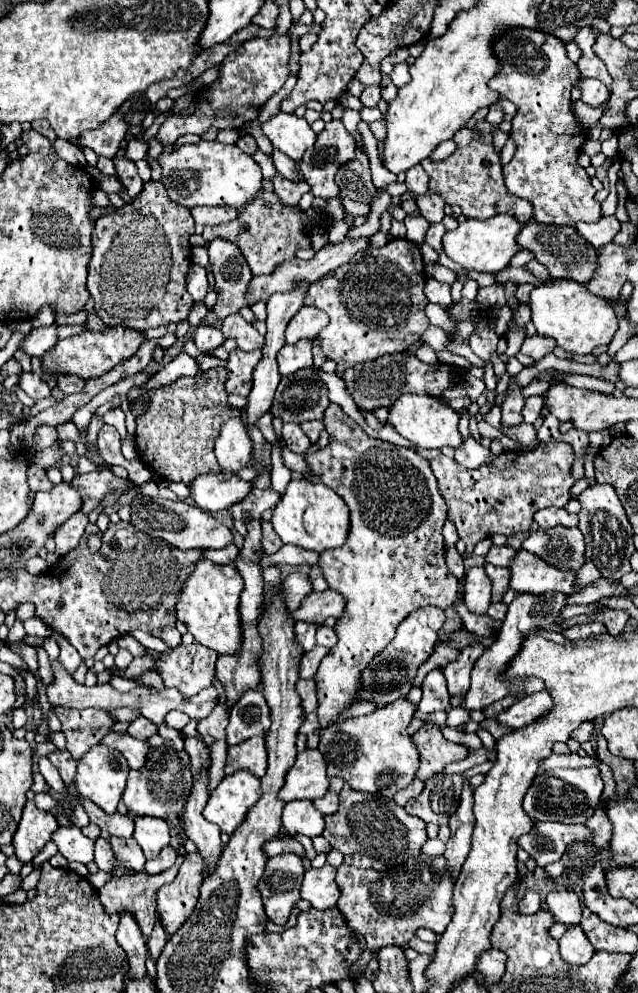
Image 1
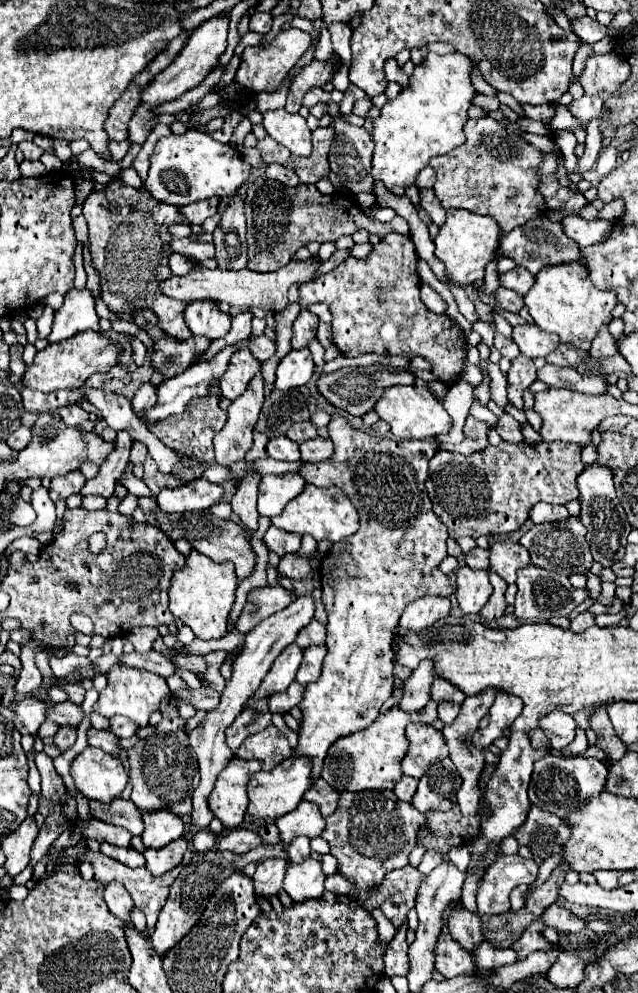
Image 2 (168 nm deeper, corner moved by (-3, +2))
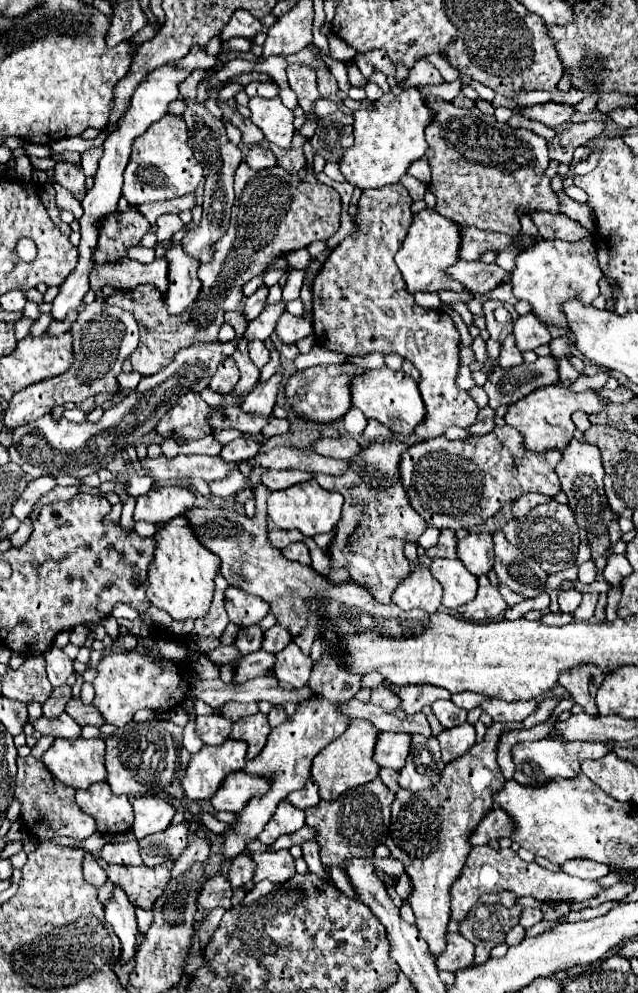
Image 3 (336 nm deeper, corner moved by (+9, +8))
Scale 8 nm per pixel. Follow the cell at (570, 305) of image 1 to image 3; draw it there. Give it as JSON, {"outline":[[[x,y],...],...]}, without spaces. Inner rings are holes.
{"outline":[[[591,237],[575,243],[541,239],[531,249],[517,255],[515,269],[511,275],[511,287],[517,299],[527,301],[531,305],[531,313],[543,325],[553,325],[571,331],[563,313],[563,303],[573,297],[579,297],[583,305],[593,303],[593,299],[599,295],[599,279],[601,269],[597,263],[595,243]]]}

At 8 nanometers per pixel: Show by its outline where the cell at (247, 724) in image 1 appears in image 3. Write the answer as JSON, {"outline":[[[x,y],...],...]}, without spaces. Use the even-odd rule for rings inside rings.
{"outline":[[[207,715],[197,717],[197,735],[205,745],[221,745],[229,739],[233,721],[221,717],[221,715]]]}

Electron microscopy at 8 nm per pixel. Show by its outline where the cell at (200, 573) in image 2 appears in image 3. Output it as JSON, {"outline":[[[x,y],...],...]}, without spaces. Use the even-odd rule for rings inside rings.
{"outline":[[[181,517],[171,519],[163,531],[155,533],[155,539],[157,539],[155,559],[149,567],[149,589],[147,589],[149,601],[155,607],[167,611],[175,621],[207,617],[215,589],[213,581],[219,571],[221,559],[203,545],[199,545],[189,525]]]}

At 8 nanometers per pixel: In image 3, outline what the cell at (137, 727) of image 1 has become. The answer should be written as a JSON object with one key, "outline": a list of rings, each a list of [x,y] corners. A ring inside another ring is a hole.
{"outline":[[[71,699],[67,705],[67,713],[79,721],[79,725],[95,725],[101,727],[105,723],[103,715],[99,713],[99,709],[95,709],[95,705],[83,705],[79,699]]]}

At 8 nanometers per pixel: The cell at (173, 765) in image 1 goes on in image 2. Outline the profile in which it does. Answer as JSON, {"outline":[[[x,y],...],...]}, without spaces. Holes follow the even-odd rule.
{"outline":[[[179,729],[169,733],[153,733],[145,739],[139,739],[127,751],[127,759],[129,779],[133,785],[131,799],[141,811],[169,809],[179,817],[191,813],[191,795],[199,785],[199,769],[185,731]]]}

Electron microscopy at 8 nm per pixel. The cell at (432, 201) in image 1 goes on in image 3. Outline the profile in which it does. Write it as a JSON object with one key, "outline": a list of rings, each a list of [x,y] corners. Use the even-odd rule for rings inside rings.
{"outline":[[[405,175],[401,183],[403,183],[403,187],[409,191],[409,195],[411,195],[411,199],[413,199],[413,201],[419,201],[419,199],[423,199],[423,197],[425,197],[427,185],[425,185],[425,183],[421,183],[419,179],[415,179],[415,177],[411,177],[411,175]]]}

